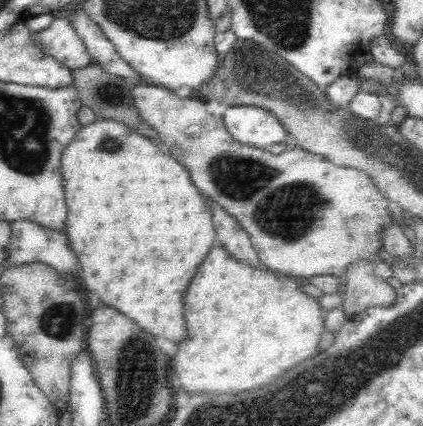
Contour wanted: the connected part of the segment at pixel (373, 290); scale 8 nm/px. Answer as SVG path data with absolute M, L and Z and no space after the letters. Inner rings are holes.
M373 262L353 264L345 274L341 307L347 320L365 308L391 306L397 300L397 291L384 278L375 276L372 266Z

